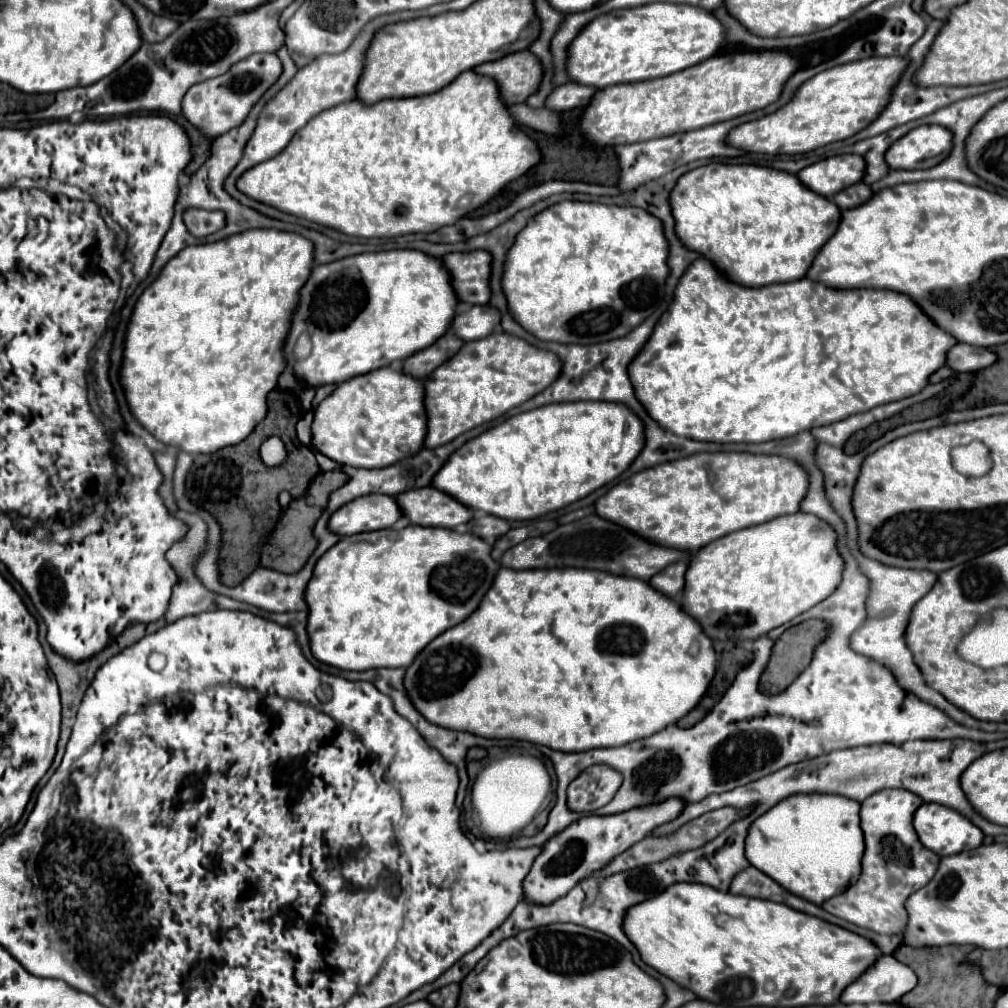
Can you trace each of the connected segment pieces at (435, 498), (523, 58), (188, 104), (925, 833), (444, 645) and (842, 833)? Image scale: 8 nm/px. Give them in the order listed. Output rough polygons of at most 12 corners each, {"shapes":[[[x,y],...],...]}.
{"shapes":[[[436,487],[396,497],[404,517],[456,529],[474,511]],[[530,51],[478,65],[494,77],[504,103],[524,103],[542,83]],[[274,53],[188,89],[182,113],[220,137],[282,75]],[[922,803],[914,829],[940,857],[982,845],[984,833],[958,811]],[[502,567],[406,669],[434,725],[576,753],[716,673],[648,581]],[[788,797],[746,859],[816,905],[862,873],[860,803]]]}

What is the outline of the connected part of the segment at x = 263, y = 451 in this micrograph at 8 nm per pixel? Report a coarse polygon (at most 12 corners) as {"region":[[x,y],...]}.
{"region":[[278,437],[262,443],[260,455],[268,465],[286,459],[284,443]]}

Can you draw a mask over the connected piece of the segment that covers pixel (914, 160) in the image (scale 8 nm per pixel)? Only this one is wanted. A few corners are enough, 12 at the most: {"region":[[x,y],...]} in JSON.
{"region":[[920,125],[888,149],[890,169],[930,169],[954,133]]}

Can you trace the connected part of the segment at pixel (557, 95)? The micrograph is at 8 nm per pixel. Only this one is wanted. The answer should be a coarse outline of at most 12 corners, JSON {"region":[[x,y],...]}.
{"region":[[572,83],[556,87],[546,107],[570,111],[586,107],[596,91]]}

